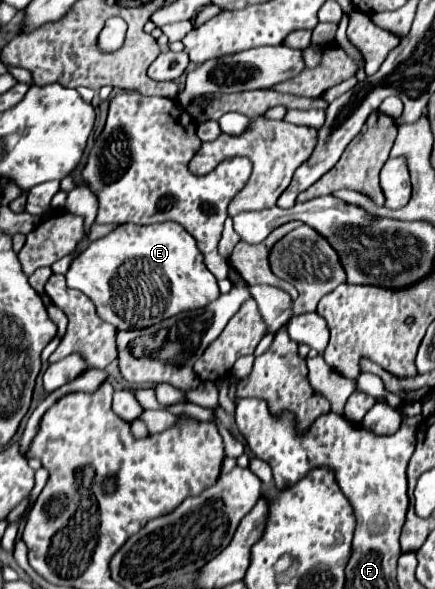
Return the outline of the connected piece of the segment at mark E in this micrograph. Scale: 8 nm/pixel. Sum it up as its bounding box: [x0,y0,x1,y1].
[65,221,221,331]

